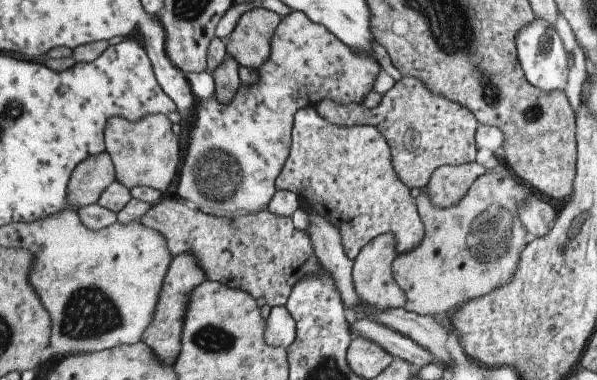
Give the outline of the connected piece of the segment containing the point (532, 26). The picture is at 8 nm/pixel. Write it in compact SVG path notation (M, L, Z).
M535 17L516 35L518 60L527 81L540 90L563 90L568 82L568 73L573 67L573 56L563 48L557 30L546 20Z

